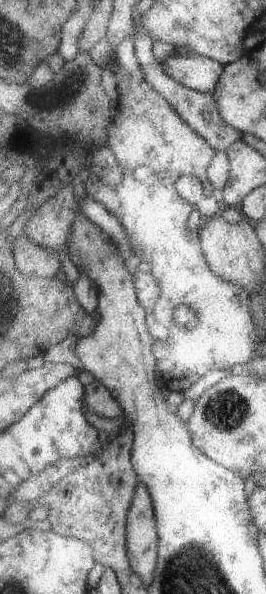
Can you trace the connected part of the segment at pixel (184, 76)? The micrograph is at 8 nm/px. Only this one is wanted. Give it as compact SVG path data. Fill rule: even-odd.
M171 54L164 62L169 76L188 88L214 93L222 81L226 67L215 59L194 54Z

